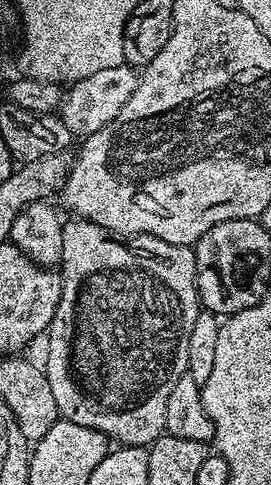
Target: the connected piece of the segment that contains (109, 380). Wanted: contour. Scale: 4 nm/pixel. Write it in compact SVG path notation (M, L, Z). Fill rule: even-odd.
M73 217L64 222L62 228L62 296L58 300L58 308L52 317L52 323L47 328L48 338L48 366L46 373L50 392L54 392L54 404L58 404L60 418L66 422L82 424L85 428L94 428L102 432L113 443L120 446L149 447L161 434L165 433L166 400L170 400L170 392L174 384L183 374L188 372L186 347L190 345L190 328L194 328L194 320L202 312L200 293L196 287L196 252L192 246L170 244L161 238L149 234L134 234L131 236L117 236L111 230L102 228L87 218Z

